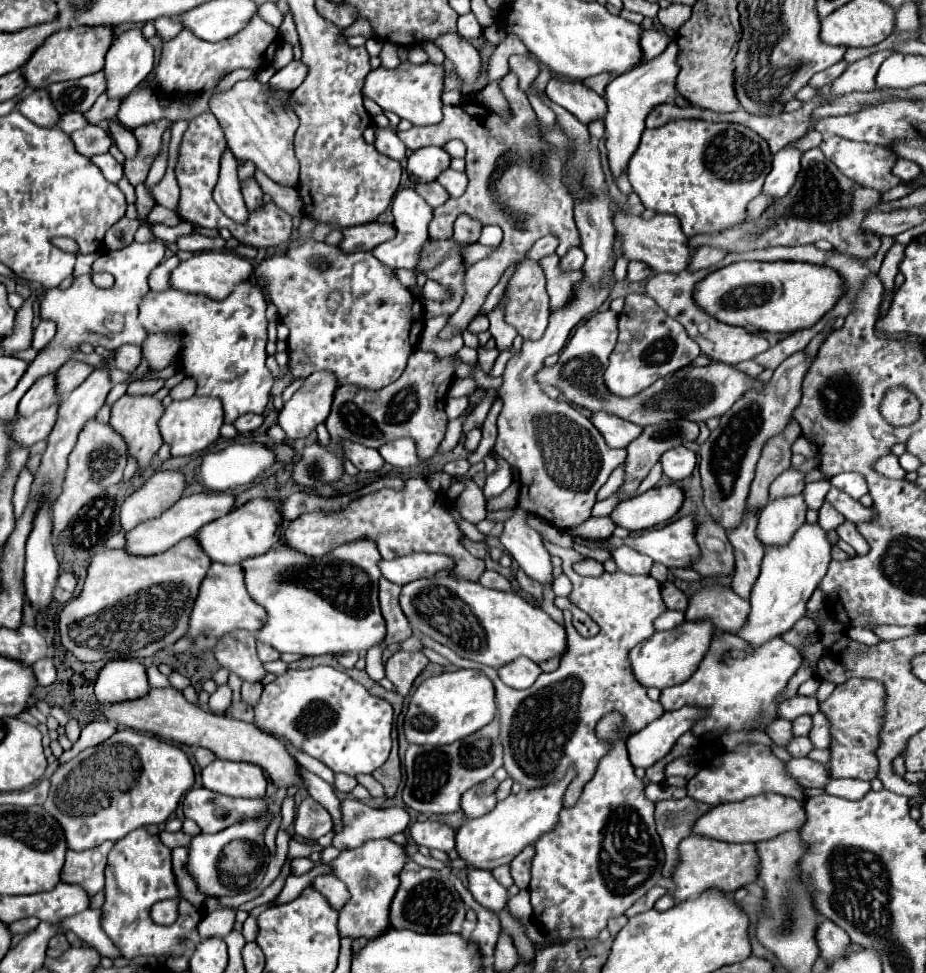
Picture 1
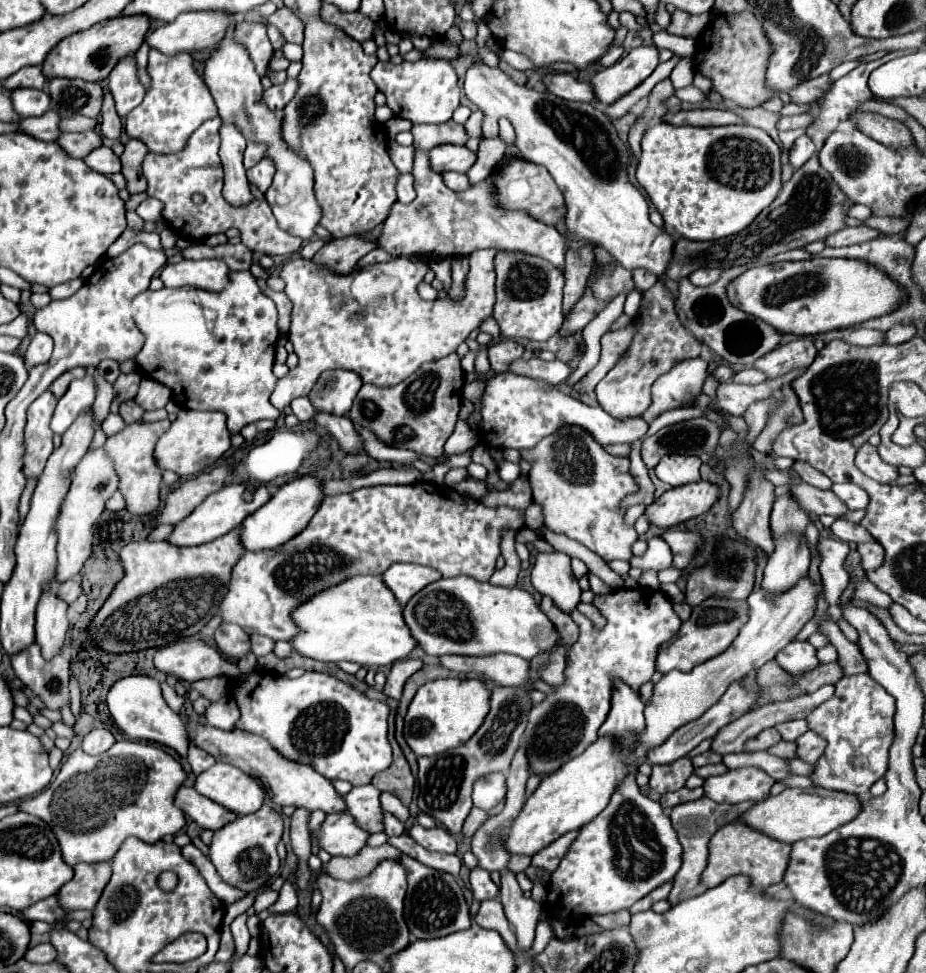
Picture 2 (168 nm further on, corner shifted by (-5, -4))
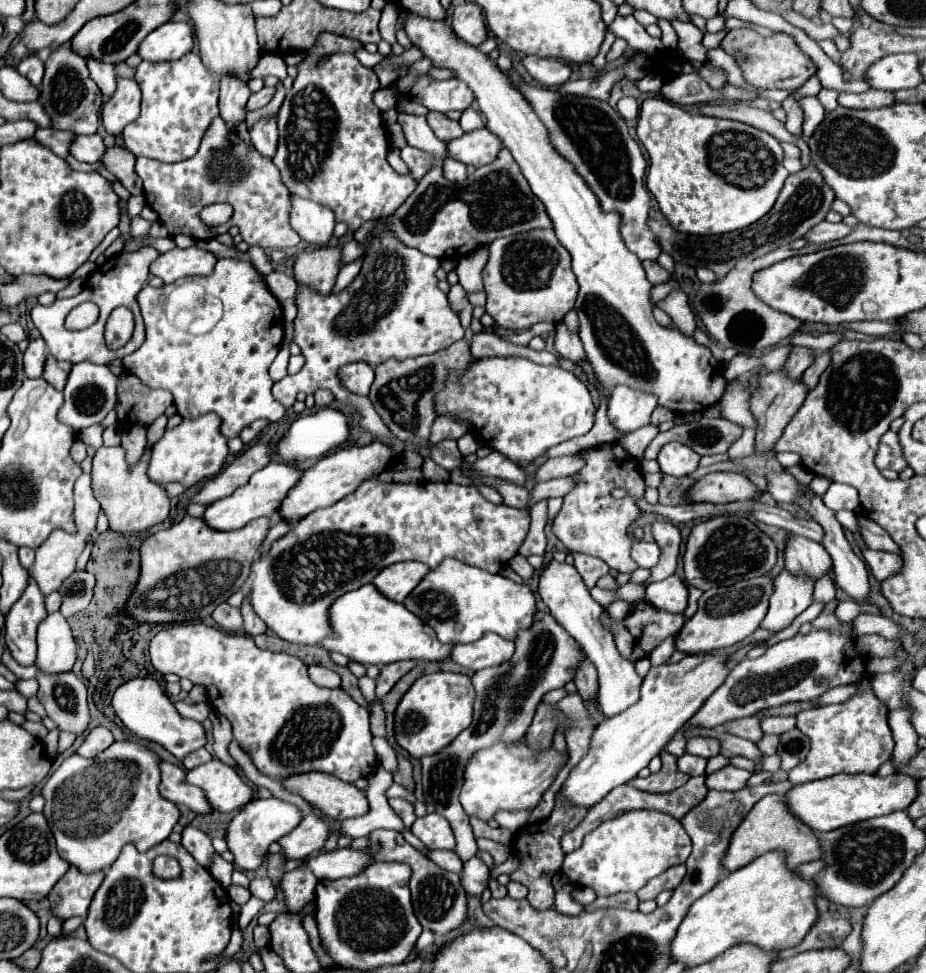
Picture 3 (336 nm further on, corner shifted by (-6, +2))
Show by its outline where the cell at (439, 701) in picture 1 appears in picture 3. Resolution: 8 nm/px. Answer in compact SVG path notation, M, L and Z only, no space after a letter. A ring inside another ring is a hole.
M457 672L425 674L401 698L395 710L395 740L413 758L437 754L449 746L469 724L473 716L475 690L471 678Z

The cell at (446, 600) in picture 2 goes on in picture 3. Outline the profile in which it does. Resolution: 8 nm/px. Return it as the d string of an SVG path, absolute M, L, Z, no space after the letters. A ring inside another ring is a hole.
M447 558L437 568L429 570L403 604L425 624L431 624L441 642L455 644L475 642L487 632L513 640L517 630L533 624L533 614L537 610L535 596L527 584L517 584L499 574L489 574L487 570L469 566L455 558Z

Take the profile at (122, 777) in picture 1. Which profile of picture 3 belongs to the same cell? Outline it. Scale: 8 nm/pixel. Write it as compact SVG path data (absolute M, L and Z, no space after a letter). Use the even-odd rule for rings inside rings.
M113 742L95 760L83 758L79 754L65 758L63 764L51 774L51 778L43 786L43 814L57 840L59 856L71 866L77 866L79 872L91 874L109 868L117 860L125 844L133 842L139 852L147 852L155 844L169 838L173 826L179 820L179 810L173 802L165 800L159 794L159 762L161 760L155 752L139 746L137 742Z

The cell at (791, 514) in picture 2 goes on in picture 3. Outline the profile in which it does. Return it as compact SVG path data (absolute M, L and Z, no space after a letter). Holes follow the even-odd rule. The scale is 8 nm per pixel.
M791 534L785 548L785 566L791 574L819 580L831 570L831 558L819 542Z

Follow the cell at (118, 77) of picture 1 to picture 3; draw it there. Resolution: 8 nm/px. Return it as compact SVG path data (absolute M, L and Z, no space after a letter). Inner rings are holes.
M117 78L115 94L105 102L101 110L101 124L111 136L119 136L123 128L139 116L141 90L131 78Z

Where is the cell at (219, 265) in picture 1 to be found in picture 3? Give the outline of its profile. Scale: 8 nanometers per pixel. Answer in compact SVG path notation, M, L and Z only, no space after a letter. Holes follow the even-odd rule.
M197 246L185 250L173 248L165 254L159 254L159 258L151 264L149 272L153 276L163 278L165 284L171 284L185 276L209 276L215 262L217 258L211 252L201 250Z

